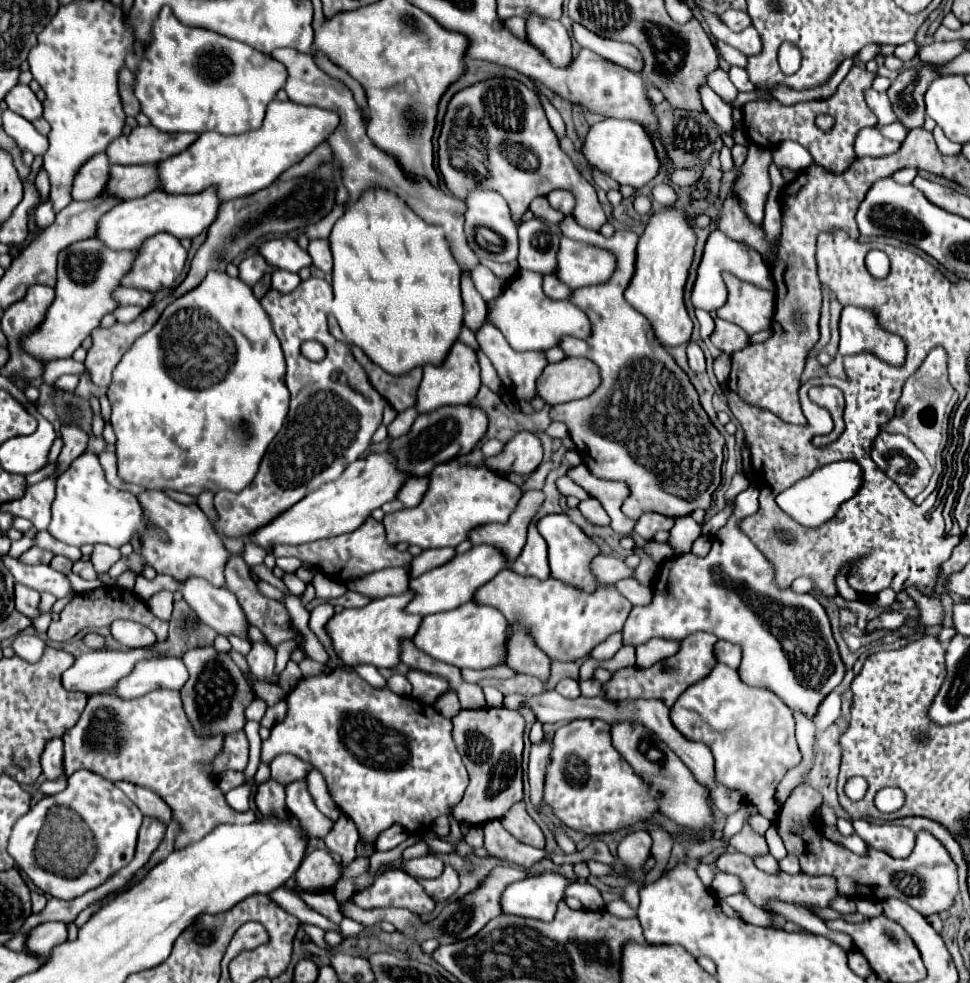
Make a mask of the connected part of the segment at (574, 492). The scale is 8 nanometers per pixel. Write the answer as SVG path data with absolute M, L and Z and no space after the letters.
M568 476L564 478L558 478L558 490L564 494L564 496L576 496L578 500L584 500L584 498L590 498L590 494L582 488L582 486L576 486L576 482L572 482Z

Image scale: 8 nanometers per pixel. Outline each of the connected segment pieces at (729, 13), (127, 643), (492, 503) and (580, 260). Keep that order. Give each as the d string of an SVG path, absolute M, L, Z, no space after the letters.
M726 10L724 14L720 14L720 20L732 30L732 32L740 32L740 30L744 30L746 26L750 26L752 24L752 20L750 20L750 16L746 14L746 12L740 12L740 10Z
M118 620L110 626L110 630L112 638L118 640L118 644L122 644L124 648L144 648L156 642L156 636L152 634L150 628L136 624L132 620Z
M476 448L466 456L436 466L430 472L428 490L424 492L424 498L418 506L384 514L382 524L386 528L386 540L392 546L406 542L418 544L424 550L442 546L456 548L468 538L470 530L490 522L506 522L514 512L520 496L522 490L516 484L512 484L506 476L488 470L484 464L484 454Z
M562 238L556 252L556 278L570 288L606 282L614 272L614 256L608 250Z

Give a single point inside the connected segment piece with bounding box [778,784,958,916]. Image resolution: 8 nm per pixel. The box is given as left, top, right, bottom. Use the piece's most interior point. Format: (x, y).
(927, 880)

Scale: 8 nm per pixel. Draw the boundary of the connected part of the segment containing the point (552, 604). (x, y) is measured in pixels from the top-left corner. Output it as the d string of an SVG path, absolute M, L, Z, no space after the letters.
M504 568L488 584L480 586L474 594L474 602L492 606L506 616L506 642L510 640L514 626L520 624L526 634L534 638L534 644L538 644L550 660L558 662L572 662L588 656L596 644L624 628L624 622L632 610L632 604L618 592L614 584L598 584L592 594L584 594L584 590L568 586L566 582L558 582L552 576L538 580L534 576L518 574L510 568Z

